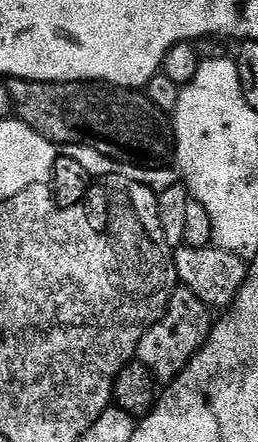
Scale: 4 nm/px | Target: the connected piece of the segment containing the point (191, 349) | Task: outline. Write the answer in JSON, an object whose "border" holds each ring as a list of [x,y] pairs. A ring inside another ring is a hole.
{"border":[[[183,286],[173,291],[161,317],[148,328],[140,340],[140,345],[136,348],[135,359],[152,372],[153,380],[171,382],[192,361],[193,356],[200,351],[208,338],[212,322],[206,315],[208,315],[207,311],[200,300]]]}

